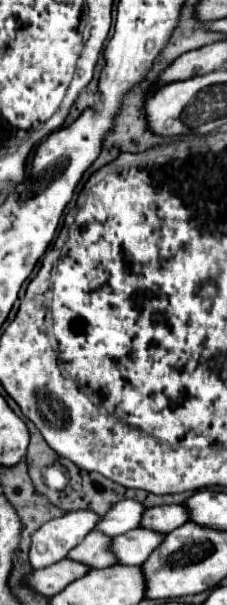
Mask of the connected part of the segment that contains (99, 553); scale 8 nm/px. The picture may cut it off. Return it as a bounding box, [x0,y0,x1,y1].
[68,530,118,568]

